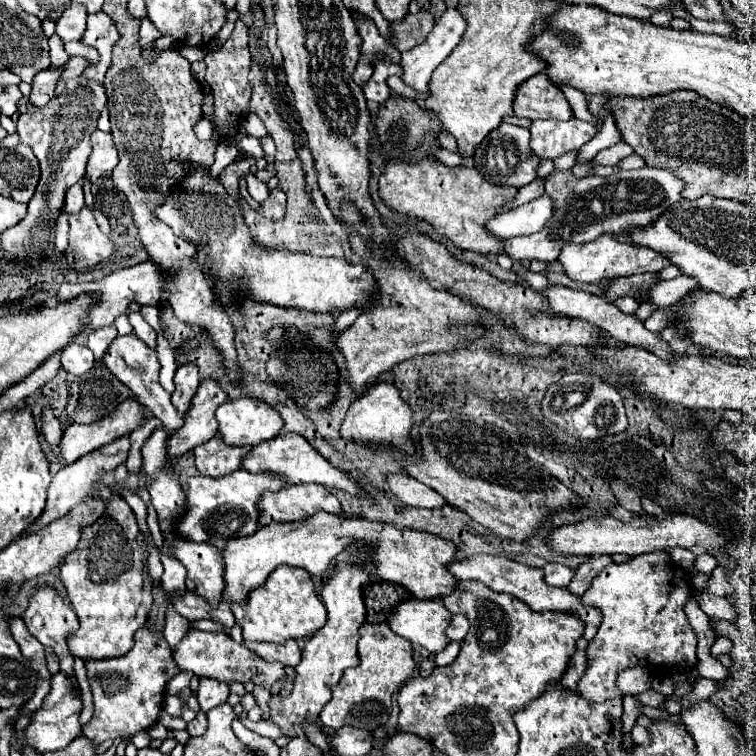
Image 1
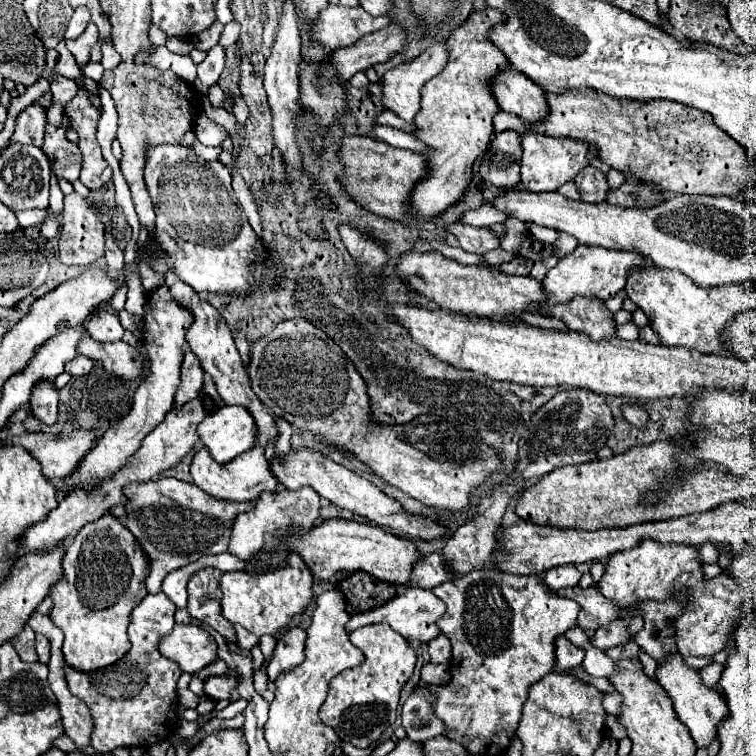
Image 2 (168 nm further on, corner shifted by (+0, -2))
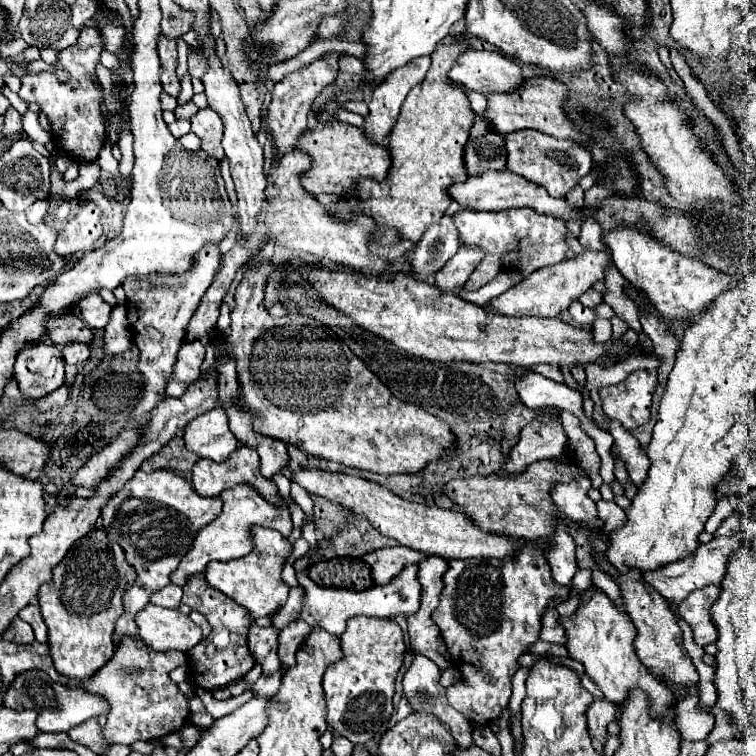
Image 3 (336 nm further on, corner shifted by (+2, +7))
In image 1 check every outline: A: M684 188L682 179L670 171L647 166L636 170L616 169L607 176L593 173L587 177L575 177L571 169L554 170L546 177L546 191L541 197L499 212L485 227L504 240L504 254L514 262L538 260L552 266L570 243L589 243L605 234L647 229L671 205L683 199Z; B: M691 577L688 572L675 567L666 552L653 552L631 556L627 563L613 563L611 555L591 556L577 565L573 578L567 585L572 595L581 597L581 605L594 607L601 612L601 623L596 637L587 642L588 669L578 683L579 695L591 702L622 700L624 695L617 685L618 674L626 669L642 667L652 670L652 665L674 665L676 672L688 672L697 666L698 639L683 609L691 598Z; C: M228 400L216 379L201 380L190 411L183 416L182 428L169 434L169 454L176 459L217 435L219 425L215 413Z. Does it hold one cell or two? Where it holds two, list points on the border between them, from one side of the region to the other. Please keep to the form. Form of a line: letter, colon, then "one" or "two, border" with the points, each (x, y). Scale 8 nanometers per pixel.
A: two, border (546, 192), (552, 202), (552, 211), (543, 227), (535, 232), (511, 236), (504, 240)
B: two, border (612, 563), (608, 564), (593, 579), (591, 585), (581, 596)
C: one

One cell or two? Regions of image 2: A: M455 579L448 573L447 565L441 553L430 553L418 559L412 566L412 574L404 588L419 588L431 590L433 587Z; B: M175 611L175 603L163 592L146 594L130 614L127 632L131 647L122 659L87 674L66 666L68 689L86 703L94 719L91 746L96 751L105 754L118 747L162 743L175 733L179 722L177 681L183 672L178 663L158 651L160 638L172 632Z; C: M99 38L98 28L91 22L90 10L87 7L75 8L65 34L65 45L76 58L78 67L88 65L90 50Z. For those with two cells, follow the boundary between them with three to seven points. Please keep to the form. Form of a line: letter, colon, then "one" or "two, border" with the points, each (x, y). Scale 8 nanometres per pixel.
A: one
B: one
C: two, border (91, 22), (75, 38), (65, 40)

